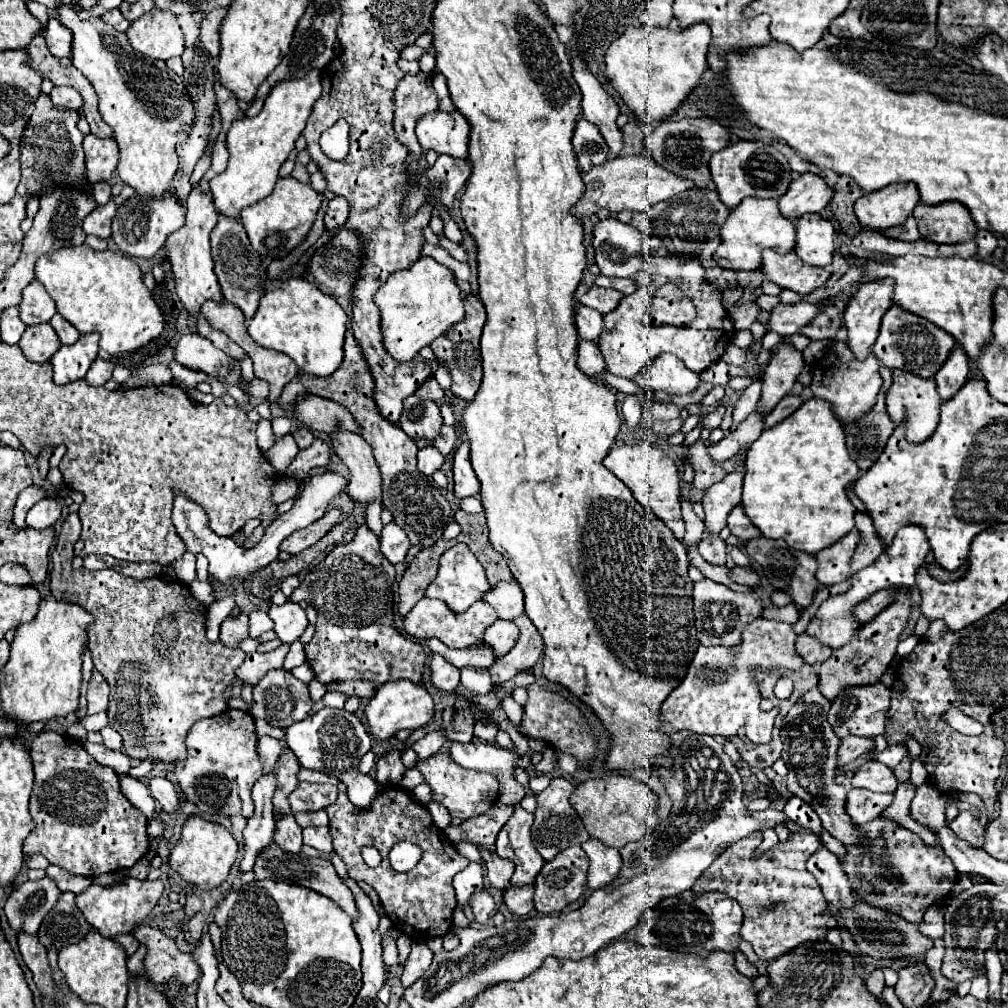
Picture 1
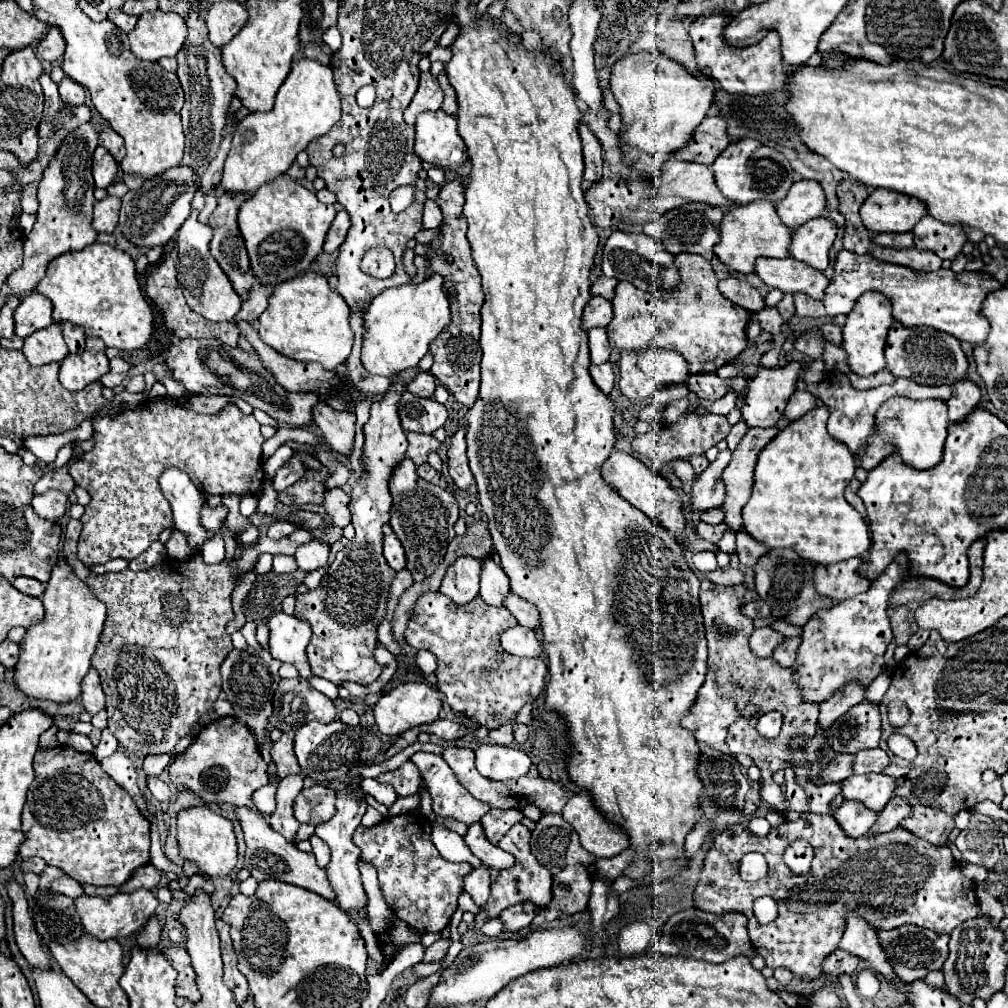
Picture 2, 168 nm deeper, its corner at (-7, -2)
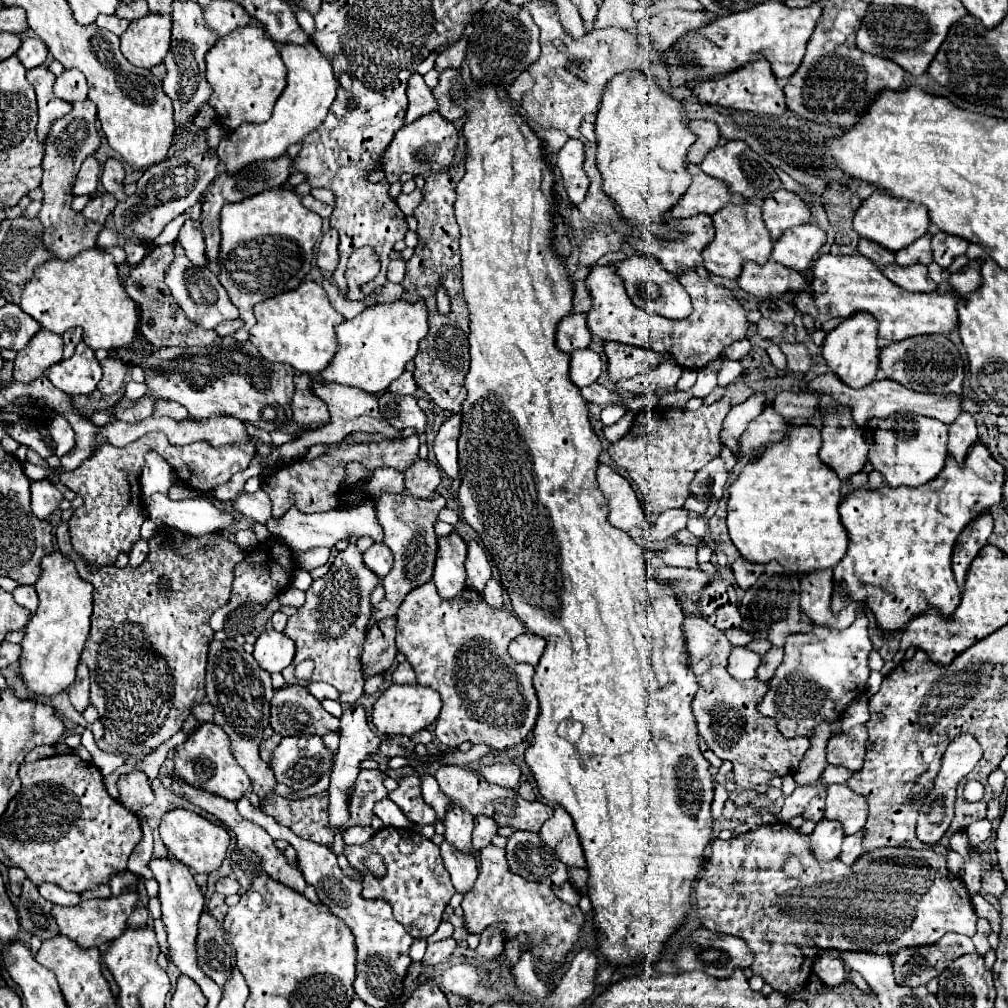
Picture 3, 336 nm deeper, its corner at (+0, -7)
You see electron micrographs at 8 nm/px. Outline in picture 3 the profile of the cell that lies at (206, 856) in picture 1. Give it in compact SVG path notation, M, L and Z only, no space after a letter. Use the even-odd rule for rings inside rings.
M171 810L171 812L167 812L161 818L159 832L161 832L161 840L165 842L169 854L195 872L211 874L211 872L219 870L219 866L225 858L227 846L229 846L229 832L223 826L213 824L213 822L205 820L203 816L191 812L191 810Z

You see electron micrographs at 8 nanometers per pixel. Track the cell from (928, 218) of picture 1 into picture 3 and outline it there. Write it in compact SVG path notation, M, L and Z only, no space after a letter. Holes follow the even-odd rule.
M931 232L921 236L917 242L901 248L895 254L897 266L913 266L913 264L931 264Z

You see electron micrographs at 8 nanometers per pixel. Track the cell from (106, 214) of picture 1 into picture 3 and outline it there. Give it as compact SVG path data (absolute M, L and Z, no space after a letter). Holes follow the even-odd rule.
M105 192L105 194L95 196L93 200L89 200L89 204L87 204L85 210L83 210L83 216L85 216L87 220L93 220L93 222L101 222L101 224L105 224L107 216L113 212L115 204L117 204L117 200L115 200L111 194Z

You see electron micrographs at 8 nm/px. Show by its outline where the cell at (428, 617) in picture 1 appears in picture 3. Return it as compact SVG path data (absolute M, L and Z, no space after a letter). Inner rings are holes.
M429 580L405 596L397 610L397 650L413 666L417 682L437 690L443 698L443 710L435 726L435 736L443 746L453 750L461 742L471 742L487 744L491 750L509 750L531 738L539 714L539 702L531 682L535 668L513 662L507 654L509 642L523 632L525 626L521 628L519 618L507 606L499 610L489 606L477 590L465 588L457 598L441 600L433 580Z

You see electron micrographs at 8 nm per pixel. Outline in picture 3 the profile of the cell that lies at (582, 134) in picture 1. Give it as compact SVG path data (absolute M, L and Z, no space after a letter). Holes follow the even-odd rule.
M567 140L565 146L557 152L557 168L563 178L563 186L573 204L579 204L585 198L589 188L589 178L583 172L583 144L581 140Z

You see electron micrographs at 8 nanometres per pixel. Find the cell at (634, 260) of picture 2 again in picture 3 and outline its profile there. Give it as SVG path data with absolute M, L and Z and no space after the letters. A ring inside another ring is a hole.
M633 256L633 258L627 258L623 262L617 262L615 268L617 268L617 274L625 282L629 298L639 308L643 308L645 312L659 314L659 316L665 316L665 318L671 318L671 320L681 320L681 318L689 316L693 312L689 294L679 284L679 280L675 280L673 274L669 274L669 272L663 270L663 266L659 264L659 260L649 260L649 258L637 258L637 256Z

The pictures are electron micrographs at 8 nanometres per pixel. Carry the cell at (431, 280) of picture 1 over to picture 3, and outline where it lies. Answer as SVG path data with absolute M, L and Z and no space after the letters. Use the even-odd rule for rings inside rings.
M405 300L393 304L377 304L365 308L359 316L345 320L337 326L337 354L317 378L325 384L345 384L355 386L367 394L377 394L387 390L387 386L397 380L405 364L415 358L419 340L427 334L427 308L425 302L409 304Z

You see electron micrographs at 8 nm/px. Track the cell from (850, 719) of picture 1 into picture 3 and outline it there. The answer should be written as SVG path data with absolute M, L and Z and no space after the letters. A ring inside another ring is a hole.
M855 726L841 736L833 736L827 746L827 762L833 766L843 766L851 772L861 770L865 758L865 726Z

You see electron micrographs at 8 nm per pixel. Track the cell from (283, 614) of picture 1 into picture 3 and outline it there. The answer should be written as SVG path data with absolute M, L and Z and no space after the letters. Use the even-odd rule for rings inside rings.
M265 630L255 642L253 656L263 670L267 670L269 674L275 674L293 662L295 646L293 646L293 640L289 640L283 632Z

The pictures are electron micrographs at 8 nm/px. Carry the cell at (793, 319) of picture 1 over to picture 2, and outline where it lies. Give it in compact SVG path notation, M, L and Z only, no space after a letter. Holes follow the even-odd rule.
M842 249L836 257L834 281L828 285L824 299L814 301L804 293L796 293L794 301L796 301L798 317L818 319L818 317L834 317L840 313L848 315L862 293L880 291L892 301L892 315L904 327L928 325L954 335L958 341L966 341L972 347L976 347L984 343L990 333L990 323L980 313L982 303L986 295L994 291L998 285L1000 283L994 277L988 277L982 271L954 273L952 269L938 269L932 273L914 273L914 269L884 263L870 255L856 255L852 251Z

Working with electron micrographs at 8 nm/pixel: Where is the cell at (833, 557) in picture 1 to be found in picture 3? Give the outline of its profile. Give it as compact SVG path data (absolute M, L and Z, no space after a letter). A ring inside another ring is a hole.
M819 570L801 576L801 610L813 620L815 626L829 626L835 630L845 630L855 622L855 610L857 602L851 602L841 616L833 616L829 604L831 604L831 592L833 592L833 572L831 570Z

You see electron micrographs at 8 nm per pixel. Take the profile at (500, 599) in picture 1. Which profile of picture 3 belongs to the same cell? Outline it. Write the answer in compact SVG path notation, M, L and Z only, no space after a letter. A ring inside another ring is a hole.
M471 540L467 544L467 558L465 558L465 570L467 570L467 586L473 590L483 592L487 580L491 578L491 564L487 560L485 548Z

